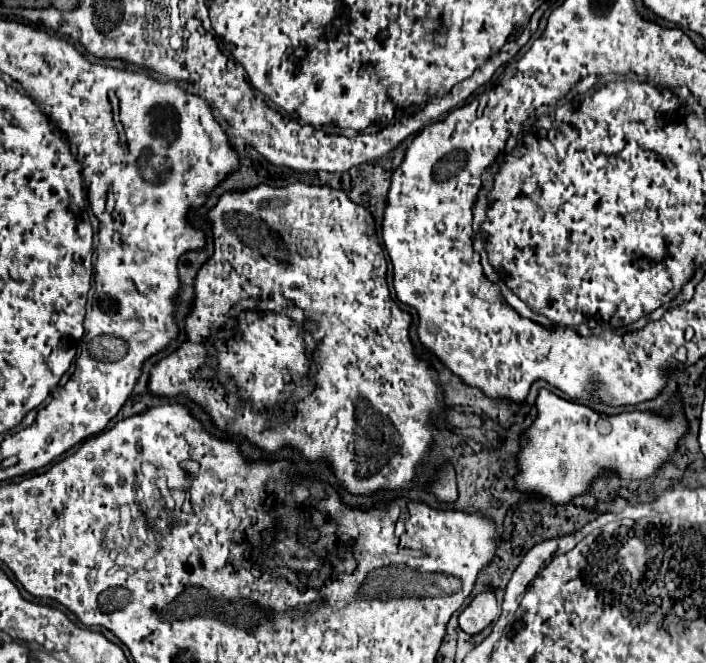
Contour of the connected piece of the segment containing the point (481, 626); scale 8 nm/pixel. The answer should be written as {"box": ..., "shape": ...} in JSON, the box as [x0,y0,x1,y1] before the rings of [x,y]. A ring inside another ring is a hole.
{"box":[459,592,499,634],"shape":[[[483,592],[481,596],[475,596],[471,604],[459,614],[459,628],[467,634],[479,634],[485,630],[493,620],[499,618],[499,606],[495,602],[495,592]]]}

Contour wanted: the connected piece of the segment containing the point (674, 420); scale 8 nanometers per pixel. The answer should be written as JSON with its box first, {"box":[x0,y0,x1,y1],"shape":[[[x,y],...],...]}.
{"box":[515,388,687,504],"shape":[[[543,388],[537,396],[537,420],[523,434],[519,454],[519,476],[515,484],[523,492],[537,492],[549,498],[553,504],[565,504],[575,496],[589,492],[589,482],[605,470],[617,472],[621,478],[651,478],[663,462],[667,462],[677,448],[679,438],[687,432],[687,420],[683,414],[681,400],[671,404],[673,416],[663,418],[651,412],[623,412],[619,416],[597,414],[595,410],[559,398],[557,394]]]}

